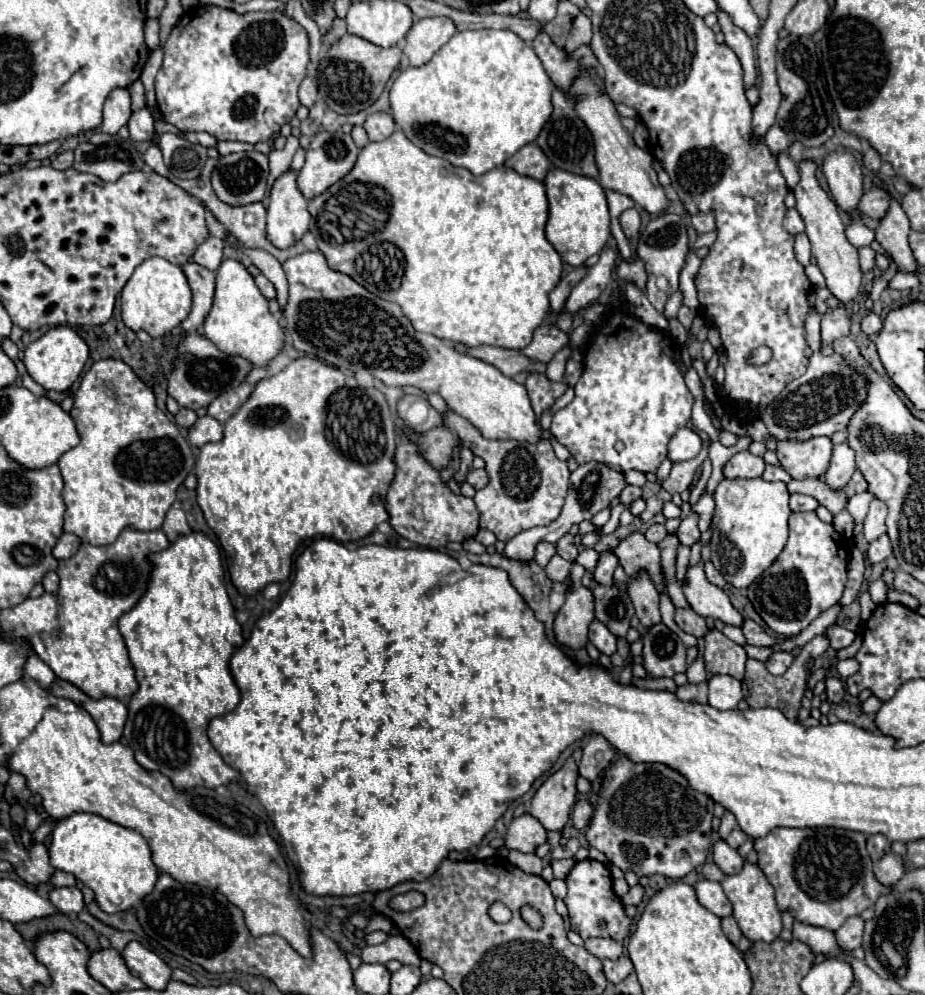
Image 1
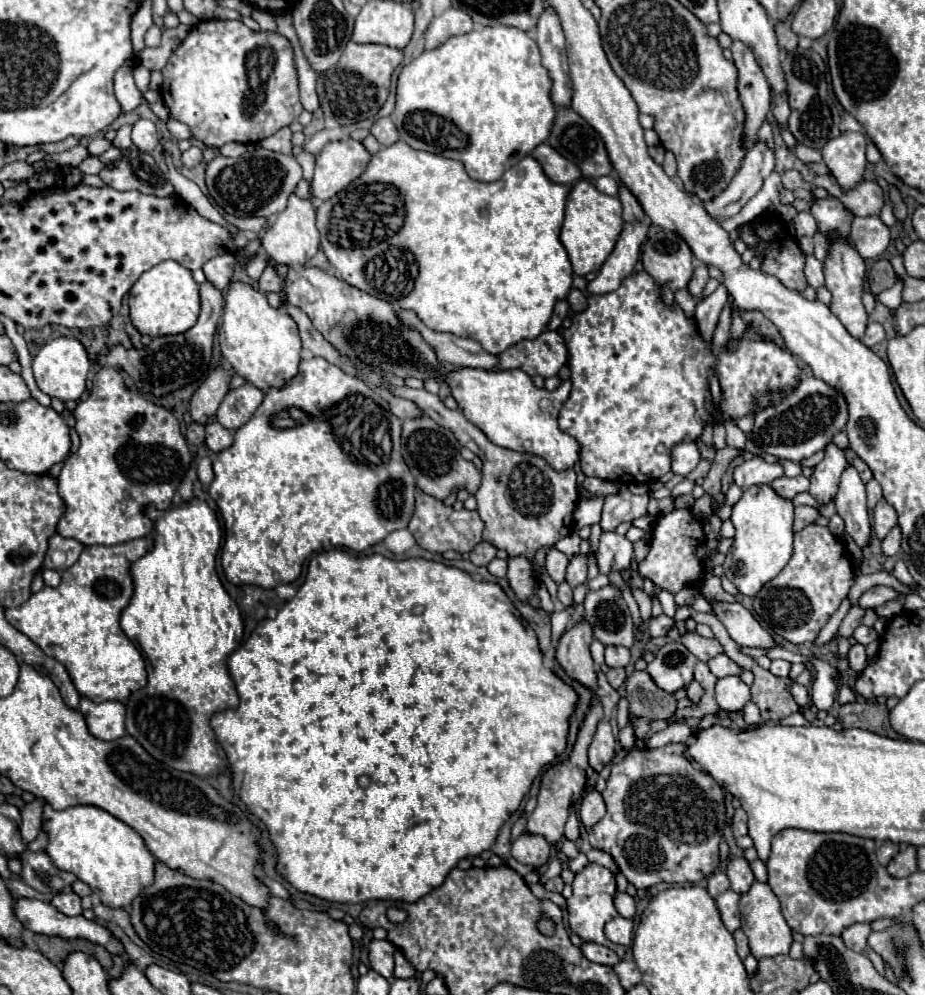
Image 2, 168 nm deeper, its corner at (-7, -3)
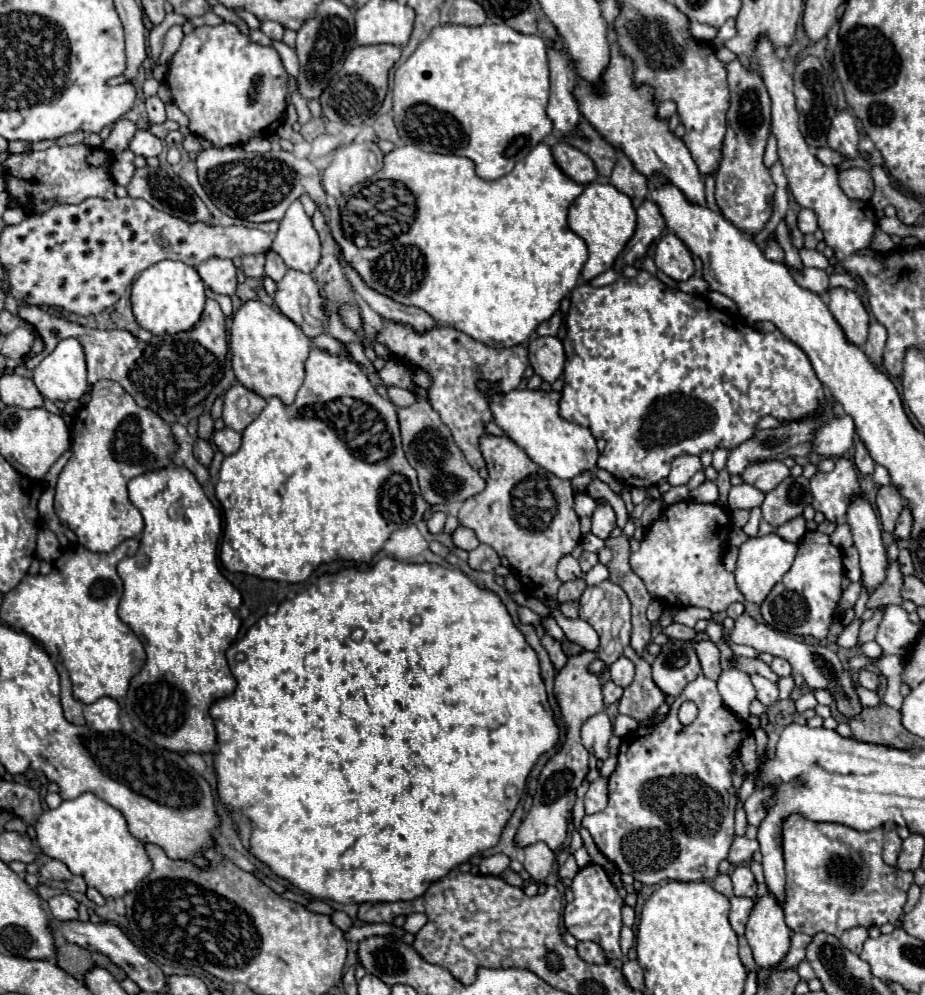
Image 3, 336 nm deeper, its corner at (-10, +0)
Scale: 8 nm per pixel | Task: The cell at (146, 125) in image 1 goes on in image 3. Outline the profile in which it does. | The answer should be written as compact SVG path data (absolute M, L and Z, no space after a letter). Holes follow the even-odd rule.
M138 130L134 140L130 142L130 150L136 154L136 156L144 156L144 158L154 158L158 156L164 146L162 146L162 140L156 138L154 134L150 134L148 130Z

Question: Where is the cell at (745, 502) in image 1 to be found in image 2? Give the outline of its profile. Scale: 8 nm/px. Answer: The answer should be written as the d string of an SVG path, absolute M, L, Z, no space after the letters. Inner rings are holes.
M753 485L747 487L741 499L733 505L731 521L735 525L735 537L725 557L723 571L743 595L755 597L793 555L793 503L781 499L781 495L777 495L769 485Z

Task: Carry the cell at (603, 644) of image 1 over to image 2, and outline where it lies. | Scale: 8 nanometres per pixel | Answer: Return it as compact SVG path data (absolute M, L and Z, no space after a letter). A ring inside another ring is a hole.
M605 647L605 663L609 667L625 667L631 661L627 647Z

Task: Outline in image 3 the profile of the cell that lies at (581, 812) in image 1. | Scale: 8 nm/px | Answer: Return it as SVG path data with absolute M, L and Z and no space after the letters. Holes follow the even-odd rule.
M596 778L586 796L584 796L584 806L586 806L586 814L596 814L600 810L604 810L608 804L608 780L606 778Z

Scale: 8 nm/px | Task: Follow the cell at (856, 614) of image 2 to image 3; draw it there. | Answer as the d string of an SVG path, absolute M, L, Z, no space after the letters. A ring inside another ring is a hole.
M894 560L888 568L888 576L886 580L882 582L882 586L868 598L868 608L874 610L878 606L884 606L884 604L902 604L904 598L900 596L900 588L902 588L902 572L900 572L900 566L898 566L898 560Z

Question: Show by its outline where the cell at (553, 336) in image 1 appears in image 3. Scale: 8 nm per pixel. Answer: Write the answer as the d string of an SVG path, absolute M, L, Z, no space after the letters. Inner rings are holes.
M538 336L528 344L528 356L534 372L546 380L554 382L562 376L566 354L562 348L562 342L554 336Z

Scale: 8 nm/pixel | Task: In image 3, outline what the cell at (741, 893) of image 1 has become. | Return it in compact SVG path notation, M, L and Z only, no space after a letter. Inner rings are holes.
M766 894L762 898L756 898L756 906L754 906L754 910L750 914L750 920L746 924L746 940L752 948L756 964L760 968L776 966L786 956L786 952L790 948L790 928L784 922L782 908L778 906L778 902L770 894Z

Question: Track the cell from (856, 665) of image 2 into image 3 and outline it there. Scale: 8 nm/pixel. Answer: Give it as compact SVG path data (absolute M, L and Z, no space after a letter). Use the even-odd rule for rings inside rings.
M862 670L858 680L860 680L860 684L862 684L864 688L868 688L868 690L878 690L878 688L880 688L880 678L878 678L876 674L868 672L868 670Z

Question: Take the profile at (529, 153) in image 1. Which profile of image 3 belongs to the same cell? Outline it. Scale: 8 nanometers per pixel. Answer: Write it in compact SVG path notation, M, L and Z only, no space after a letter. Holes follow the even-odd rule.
M558 142L554 148L554 158L558 162L558 166L576 182L580 184L590 184L596 180L598 172L596 172L596 166L592 164L592 160L580 152L578 148L572 148L570 144L566 142Z

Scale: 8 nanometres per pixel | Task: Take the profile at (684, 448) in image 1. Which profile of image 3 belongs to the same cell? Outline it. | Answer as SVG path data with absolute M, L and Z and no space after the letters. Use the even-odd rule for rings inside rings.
M690 454L678 456L672 462L672 470L668 474L668 484L670 486L686 484L698 470L702 470L702 464L700 464L700 458L698 456L690 456Z

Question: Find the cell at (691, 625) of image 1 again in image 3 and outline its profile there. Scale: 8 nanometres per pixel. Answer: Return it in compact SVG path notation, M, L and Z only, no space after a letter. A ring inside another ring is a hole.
M702 640L702 642L696 642L696 654L702 664L702 674L710 680L718 680L718 676L722 672L720 650L710 640Z

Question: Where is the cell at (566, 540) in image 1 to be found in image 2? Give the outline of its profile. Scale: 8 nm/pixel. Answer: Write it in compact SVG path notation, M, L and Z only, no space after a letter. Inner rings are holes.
M573 555L567 567L567 583L571 587L577 587L579 583L587 583L587 555Z

